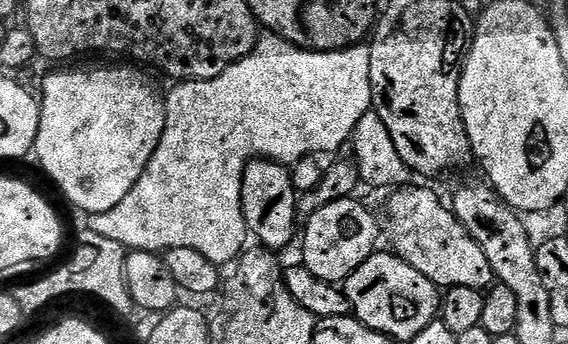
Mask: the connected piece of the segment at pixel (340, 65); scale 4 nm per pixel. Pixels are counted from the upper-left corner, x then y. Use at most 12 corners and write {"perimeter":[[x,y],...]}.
{"perimeter":[[264,34],[173,83],[142,178],[87,231],[231,265],[249,162],[350,152],[414,173],[371,111],[371,47]]}

